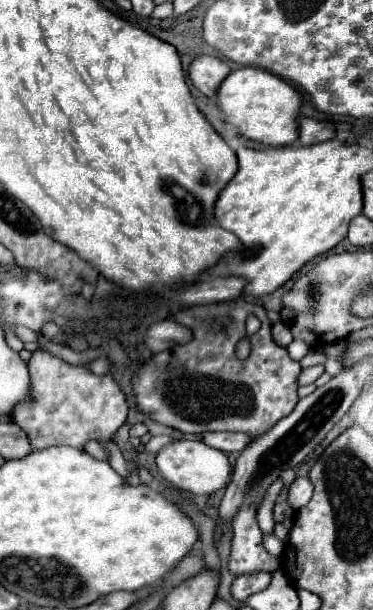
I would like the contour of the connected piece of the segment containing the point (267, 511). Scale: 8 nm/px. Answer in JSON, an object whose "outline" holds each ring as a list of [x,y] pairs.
{"outline":[[[278,478],[267,490],[265,497],[257,508],[257,521],[263,534],[273,531],[276,524],[273,517],[273,507],[277,500],[278,494],[283,488],[281,478]]]}

